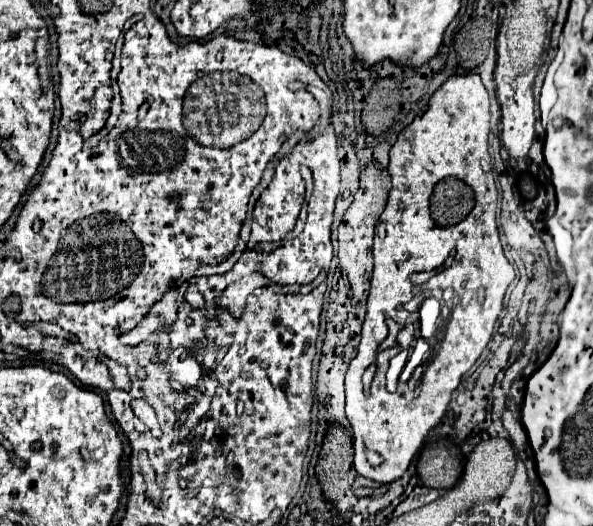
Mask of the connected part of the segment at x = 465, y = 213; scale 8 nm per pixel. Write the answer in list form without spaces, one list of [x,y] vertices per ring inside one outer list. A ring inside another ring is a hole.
[[[452,75],[434,91],[426,113],[414,119],[390,149],[388,173],[392,177],[392,191],[376,223],[368,313],[362,325],[358,353],[372,353],[372,357],[376,357],[378,345],[388,336],[388,327],[384,327],[386,317],[399,318],[399,311],[403,309],[399,306],[415,297],[410,275],[442,266],[450,251],[455,251],[456,255],[449,268],[420,285],[421,294],[428,292],[440,303],[440,315],[436,332],[428,341],[437,344],[430,346],[435,351],[434,356],[437,352],[438,355],[428,361],[418,389],[412,392],[404,383],[395,393],[386,391],[382,385],[382,352],[374,362],[377,370],[368,389],[362,385],[362,373],[370,365],[368,357],[366,363],[362,361],[364,357],[354,357],[346,373],[346,417],[352,427],[356,451],[354,467],[362,477],[382,485],[402,477],[424,447],[428,433],[446,413],[452,391],[492,339],[504,293],[514,279],[514,267],[504,257],[498,239],[494,217],[498,193],[492,169],[484,165],[490,163],[488,131],[490,101],[480,77]],[[382,265],[390,265],[390,269],[386,267],[386,271],[382,271]]]

